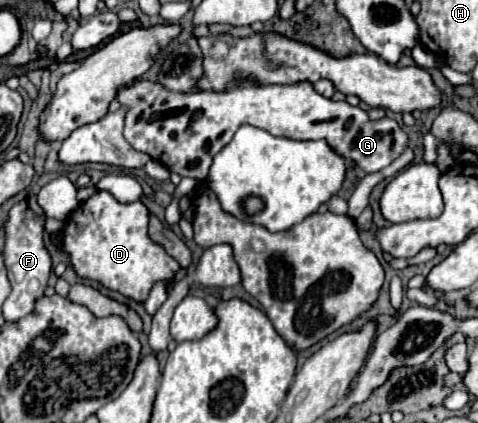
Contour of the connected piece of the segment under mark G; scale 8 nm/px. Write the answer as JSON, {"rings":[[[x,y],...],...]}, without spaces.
{"rings":[[[135,82],[127,88],[121,88],[117,94],[117,100],[127,110],[125,118],[125,140],[139,152],[149,154],[153,160],[167,166],[171,172],[179,176],[189,176],[195,180],[205,180],[213,156],[231,142],[233,134],[239,126],[251,124],[257,128],[267,130],[273,136],[283,136],[291,140],[325,140],[331,150],[345,158],[347,162],[353,162],[355,168],[361,174],[373,174],[381,168],[389,166],[393,160],[397,160],[403,150],[407,148],[407,134],[401,130],[401,126],[391,118],[371,120],[367,110],[359,106],[351,106],[345,100],[337,102],[331,98],[321,96],[311,82],[297,82],[297,84],[269,84],[269,86],[239,86],[229,92],[173,92],[165,90],[157,82]]]}

